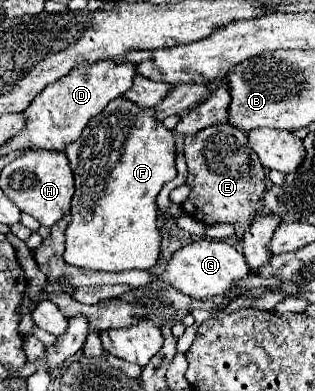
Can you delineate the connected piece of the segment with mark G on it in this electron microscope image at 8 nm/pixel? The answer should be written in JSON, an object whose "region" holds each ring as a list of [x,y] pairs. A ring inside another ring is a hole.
{"region":[[[197,240],[191,242],[183,248],[179,248],[165,272],[159,276],[161,282],[167,282],[169,286],[177,288],[179,292],[191,296],[191,298],[209,298],[209,296],[217,296],[223,294],[233,282],[241,280],[247,276],[247,272],[251,272],[251,268],[245,262],[245,256],[241,252],[237,252],[231,244],[227,242],[213,242],[213,240]]]}

